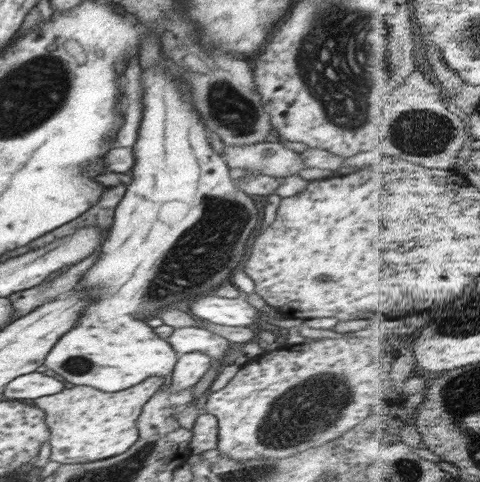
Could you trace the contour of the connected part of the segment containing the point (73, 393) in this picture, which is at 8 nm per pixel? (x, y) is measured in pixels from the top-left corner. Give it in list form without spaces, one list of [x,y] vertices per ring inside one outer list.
[[[153,376],[125,392],[109,394],[97,388],[73,386],[53,396],[33,399],[33,404],[45,411],[45,422],[51,432],[50,460],[61,464],[81,464],[111,458],[129,450],[139,436],[135,426],[137,416],[142,413],[144,404],[163,384],[164,378]]]

